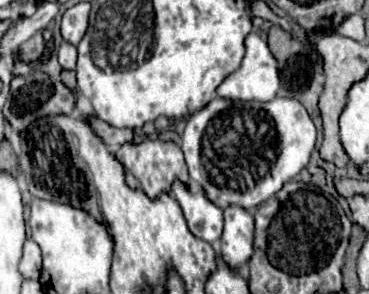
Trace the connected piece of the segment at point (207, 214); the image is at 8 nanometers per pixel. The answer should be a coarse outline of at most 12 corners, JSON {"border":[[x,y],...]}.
{"border":[[174,181],[188,229],[206,243],[222,235],[222,209],[206,191]]}

